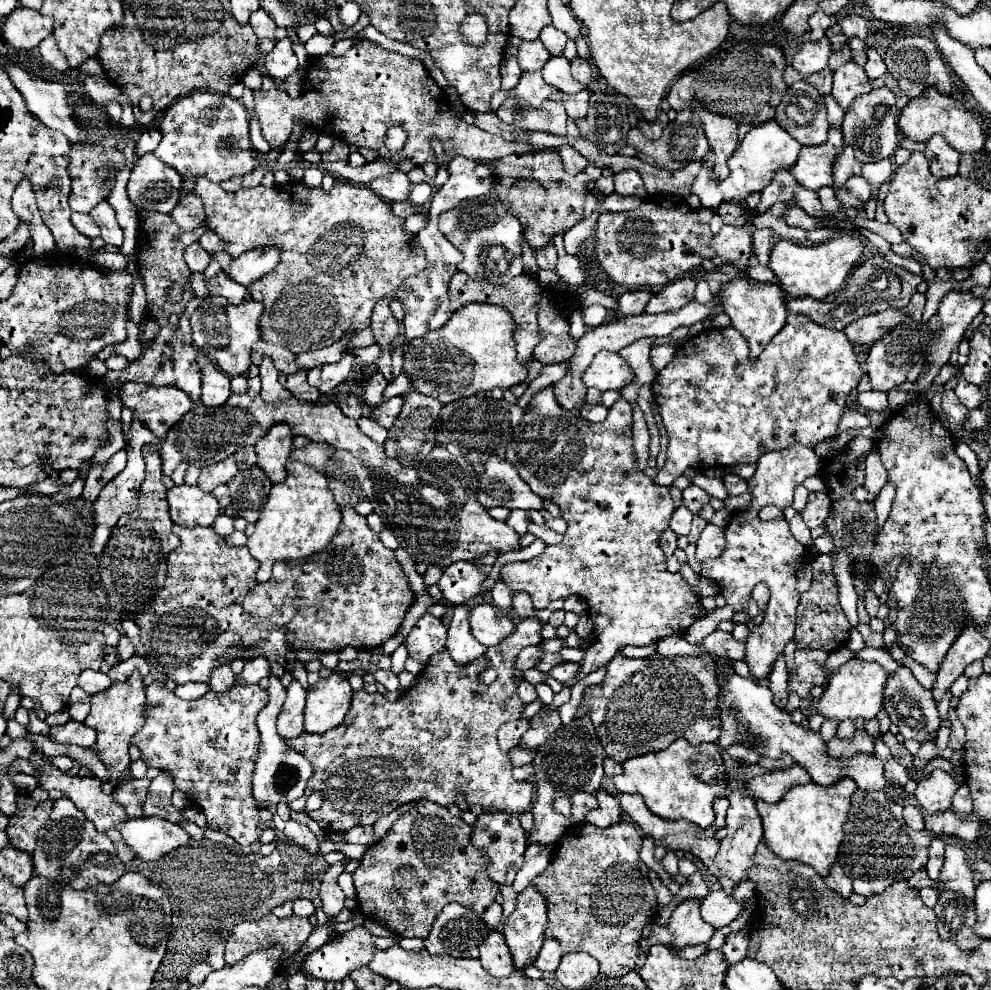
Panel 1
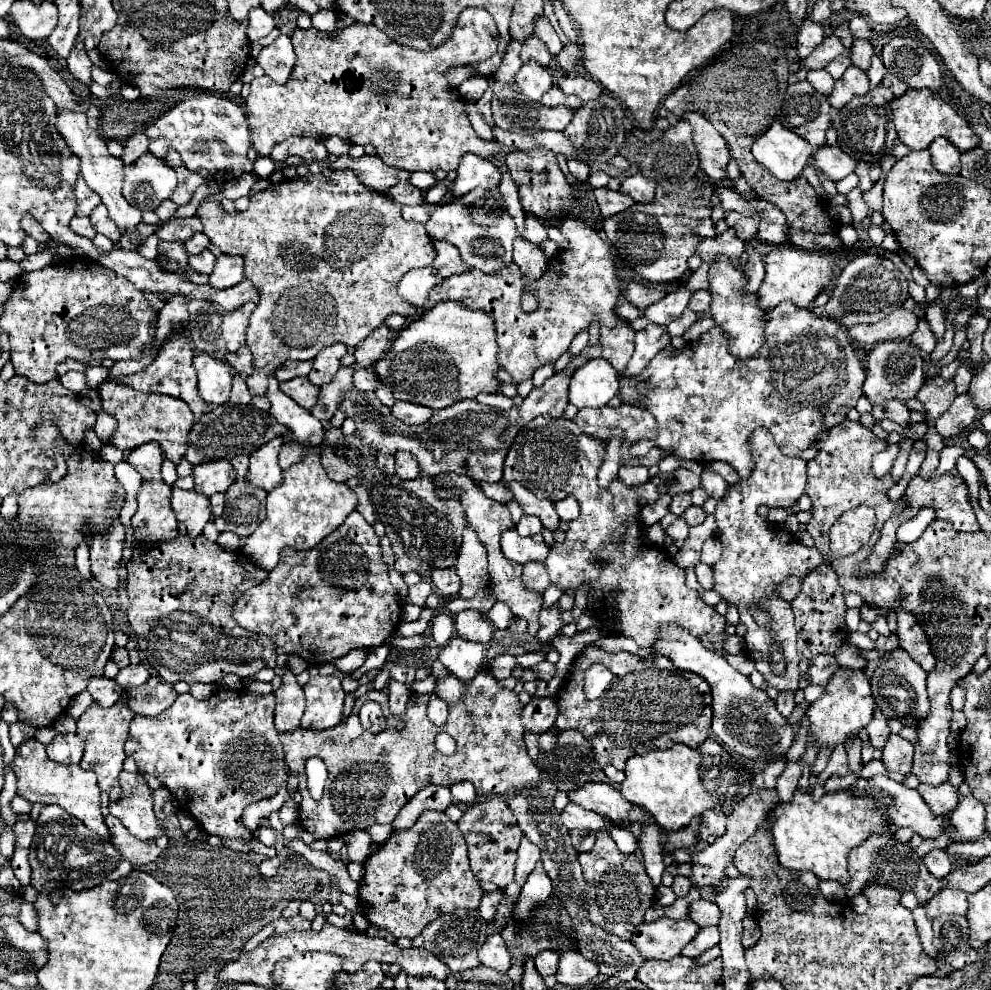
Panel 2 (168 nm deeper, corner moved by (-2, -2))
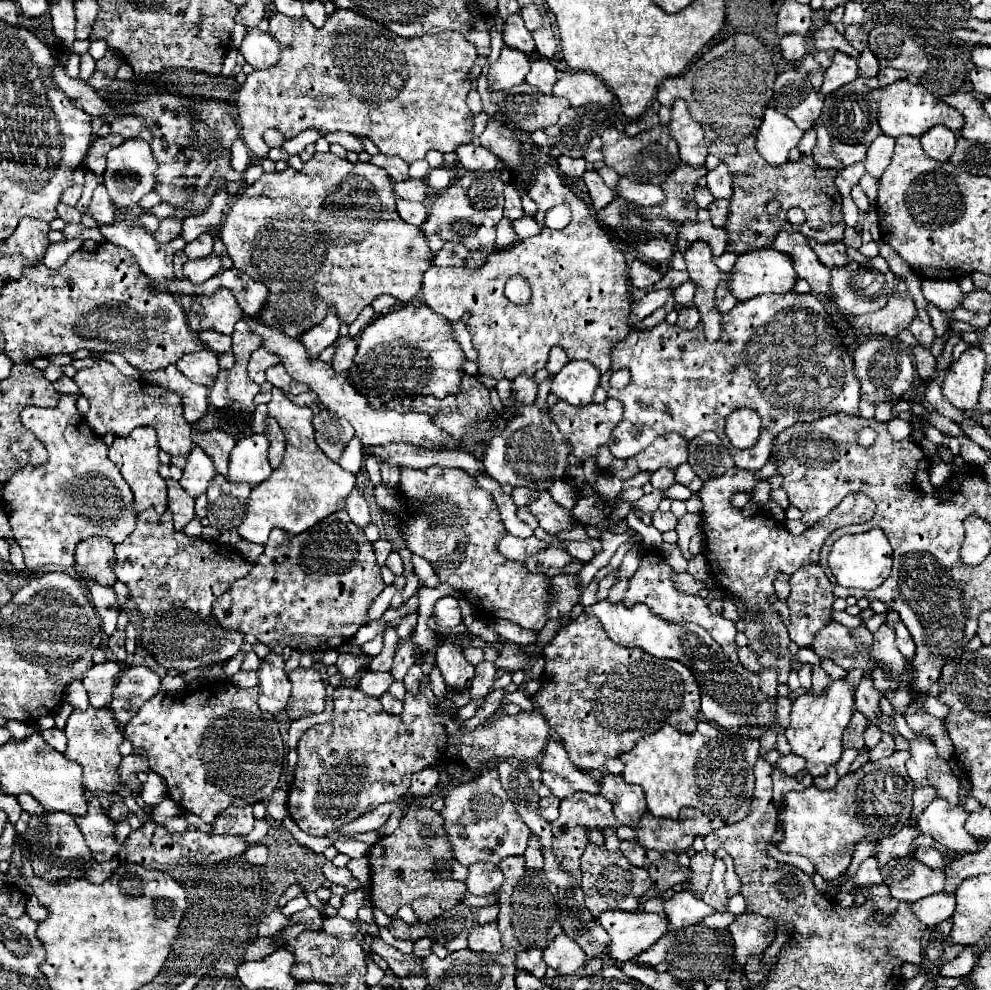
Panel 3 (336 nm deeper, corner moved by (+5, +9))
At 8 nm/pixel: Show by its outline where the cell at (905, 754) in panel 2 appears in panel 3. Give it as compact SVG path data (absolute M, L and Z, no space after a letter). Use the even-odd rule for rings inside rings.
M882 734L882 740L868 752L870 760L882 760L894 752L894 738L890 734Z

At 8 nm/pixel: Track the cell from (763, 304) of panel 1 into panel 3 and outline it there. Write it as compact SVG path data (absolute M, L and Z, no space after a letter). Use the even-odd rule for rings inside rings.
M694 242L686 252L686 270L690 274L690 282L696 286L694 306L700 312L700 320L704 324L704 336L708 342L716 342L722 330L722 314L716 310L714 292L720 282L720 270L714 264L714 256L706 242Z

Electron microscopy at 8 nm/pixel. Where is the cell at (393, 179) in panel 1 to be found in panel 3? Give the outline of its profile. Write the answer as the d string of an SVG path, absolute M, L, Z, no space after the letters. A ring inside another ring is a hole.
M406 180L406 182L396 182L394 184L394 190L400 198L406 198L406 200L418 200L422 202L426 198L426 184L424 180Z

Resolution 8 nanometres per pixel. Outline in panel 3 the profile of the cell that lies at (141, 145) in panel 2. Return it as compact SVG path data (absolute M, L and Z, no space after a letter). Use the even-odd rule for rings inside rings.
M104 136L104 138L96 138L94 142L92 142L92 146L90 146L90 150L88 150L88 156L86 156L86 160L84 160L84 168L86 170L90 170L90 172L94 172L96 176L100 176L100 174L104 174L104 170L106 170L106 154L108 154L108 150L110 148L114 148L114 146L118 146L120 142L124 142L124 138L120 138L120 136Z

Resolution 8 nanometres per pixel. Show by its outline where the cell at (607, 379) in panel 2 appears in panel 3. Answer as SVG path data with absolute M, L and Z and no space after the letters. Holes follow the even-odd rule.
M574 360L552 378L550 392L570 406L586 406L592 402L592 394L598 388L598 382L600 372L590 362Z

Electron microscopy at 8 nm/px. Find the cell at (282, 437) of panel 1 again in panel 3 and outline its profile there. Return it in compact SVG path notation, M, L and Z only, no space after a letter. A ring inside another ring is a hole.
M250 434L238 440L228 458L226 480L248 482L250 486L264 482L272 474L266 450L268 438L264 434Z

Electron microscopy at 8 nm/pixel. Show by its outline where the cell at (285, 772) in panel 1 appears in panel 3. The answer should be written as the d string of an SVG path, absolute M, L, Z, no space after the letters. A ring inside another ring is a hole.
M230 806L226 812L218 814L218 820L212 824L212 834L250 834L254 828L252 806Z

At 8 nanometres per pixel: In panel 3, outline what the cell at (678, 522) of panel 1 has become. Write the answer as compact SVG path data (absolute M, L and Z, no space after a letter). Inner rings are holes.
M652 512L652 526L660 532L668 532L668 530L674 530L676 528L676 516L672 512Z

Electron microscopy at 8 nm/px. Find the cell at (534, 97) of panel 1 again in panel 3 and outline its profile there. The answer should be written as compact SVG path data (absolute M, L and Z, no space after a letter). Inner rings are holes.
M504 46L500 58L488 68L490 90L506 90L524 82L524 76L530 72L530 60L524 52Z

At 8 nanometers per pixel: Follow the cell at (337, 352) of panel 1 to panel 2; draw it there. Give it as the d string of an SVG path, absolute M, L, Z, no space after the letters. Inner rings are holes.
M285 361L275 371L275 375L279 381L287 381L287 379L293 379L299 375L307 375L309 371L311 371L311 361Z

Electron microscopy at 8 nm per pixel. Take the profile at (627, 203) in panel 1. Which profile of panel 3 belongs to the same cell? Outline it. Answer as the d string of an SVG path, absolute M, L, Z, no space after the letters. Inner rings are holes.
M586 172L584 176L584 182L588 186L588 192L590 192L590 198L592 198L592 204L596 210L604 208L606 204L610 204L610 200L614 200L614 192L604 184L604 180L600 178L598 172Z

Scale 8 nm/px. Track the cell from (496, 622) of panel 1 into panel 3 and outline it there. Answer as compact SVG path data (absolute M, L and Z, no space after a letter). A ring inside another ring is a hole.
M444 596L434 604L434 618L438 626L446 626L446 628L454 628L458 624L462 624L462 616L460 616L460 606L458 600L454 596Z

